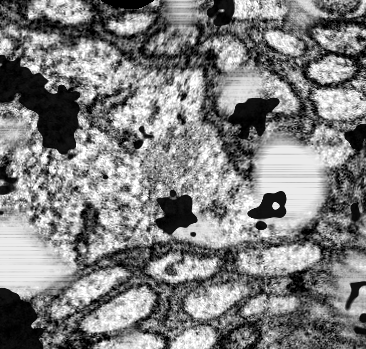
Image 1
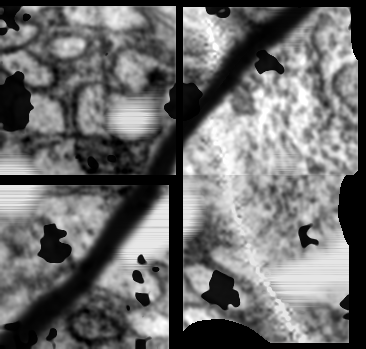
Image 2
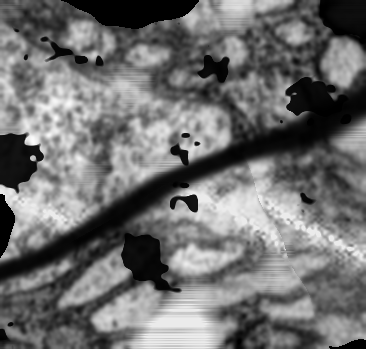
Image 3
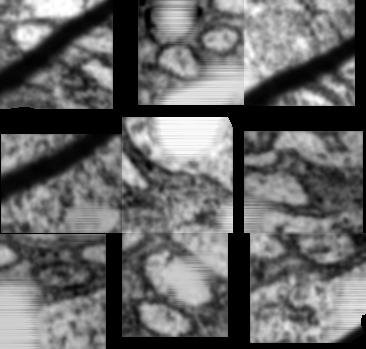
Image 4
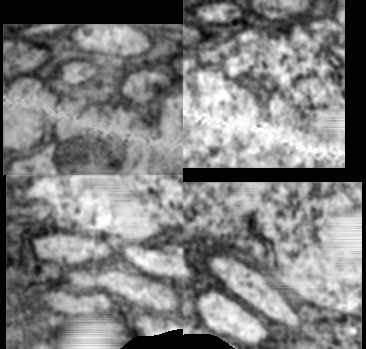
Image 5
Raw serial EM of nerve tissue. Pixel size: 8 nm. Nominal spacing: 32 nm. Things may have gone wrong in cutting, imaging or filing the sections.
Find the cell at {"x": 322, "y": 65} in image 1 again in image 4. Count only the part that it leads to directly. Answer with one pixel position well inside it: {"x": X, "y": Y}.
{"x": 181, "y": 61}

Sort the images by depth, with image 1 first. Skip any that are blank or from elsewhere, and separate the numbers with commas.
1, 2, 5, 3, 4

